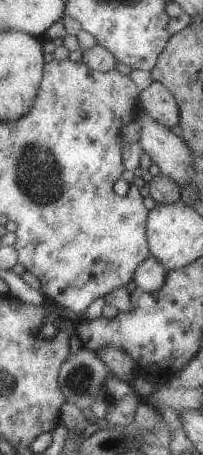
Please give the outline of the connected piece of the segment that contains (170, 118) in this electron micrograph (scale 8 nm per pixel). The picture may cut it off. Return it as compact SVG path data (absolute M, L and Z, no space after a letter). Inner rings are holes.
M152 81L148 88L144 88L139 96L139 104L144 114L148 114L158 124L168 128L180 122L180 109L174 95L163 83Z

